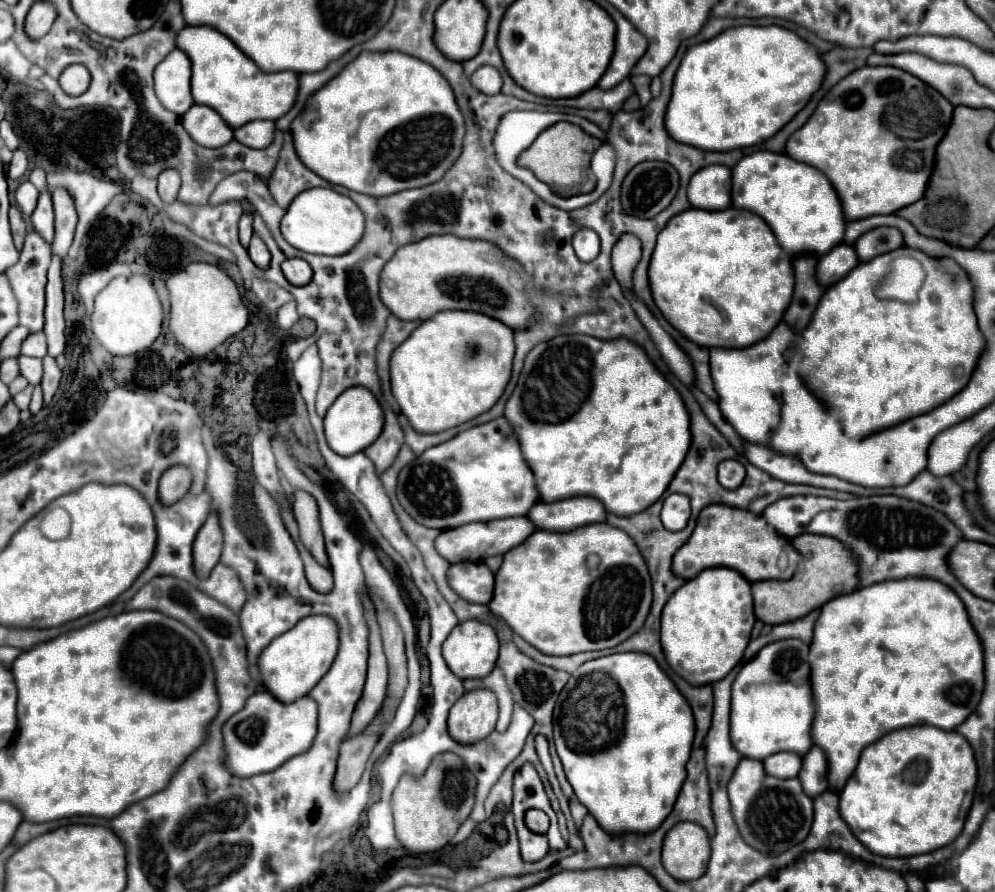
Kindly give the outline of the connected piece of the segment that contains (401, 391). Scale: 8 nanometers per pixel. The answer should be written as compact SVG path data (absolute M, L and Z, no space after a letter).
M440 311L436 317L420 323L420 327L394 351L390 361L392 393L400 411L418 433L440 433L452 427L452 418L458 418L458 425L461 425L486 413L502 397L512 375L512 359L512 329L498 319L474 311Z

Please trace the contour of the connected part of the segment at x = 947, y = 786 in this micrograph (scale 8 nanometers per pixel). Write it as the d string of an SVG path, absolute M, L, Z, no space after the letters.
M916 725L916 727L896 729L896 731L888 733L886 737L878 739L874 745L868 745L862 751L862 757L860 757L860 763L858 763L854 775L846 781L846 785L840 793L840 813L842 813L842 819L848 821L850 829L856 835L856 839L862 845L866 845L872 853L884 855L884 857L912 857L912 855L930 853L930 851L936 851L940 847L946 847L960 835L960 831L964 827L964 821L966 821L966 815L970 811L972 799L974 799L976 783L978 783L978 765L976 765L976 759L974 759L974 749L958 731L942 731L942 729L932 727L932 725Z

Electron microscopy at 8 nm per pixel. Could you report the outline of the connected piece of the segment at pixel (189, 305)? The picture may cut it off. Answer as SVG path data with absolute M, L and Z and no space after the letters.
M190 263L182 271L174 273L166 287L170 291L170 331L176 341L184 345L192 355L204 357L222 345L228 337L240 333L248 325L248 309L242 303L238 285L220 267L210 263Z

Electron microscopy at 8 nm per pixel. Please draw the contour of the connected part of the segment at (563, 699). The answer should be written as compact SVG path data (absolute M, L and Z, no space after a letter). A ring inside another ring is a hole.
M634 651L632 653L614 653L614 655L608 655L608 657L600 657L600 659L584 663L578 671L572 673L572 679L562 689L562 693L558 697L558 703L556 703L556 709L554 709L554 743L556 743L558 755L562 759L566 777L568 777L570 785L574 787L574 793L576 793L578 801L588 807L588 811L594 815L598 825L608 833L650 833L650 831L660 827L660 823L670 815L670 811L674 807L674 801L676 801L676 797L682 789L682 783L686 779L686 763L690 759L692 741L694 741L694 715L692 715L692 709L690 709L688 701L680 695L678 687L664 673L664 669L646 653L634 653ZM594 673L606 673L614 681L614 689L592 689L590 693L584 691L584 695L582 695L582 689L584 689L582 681L586 677L594 675Z

